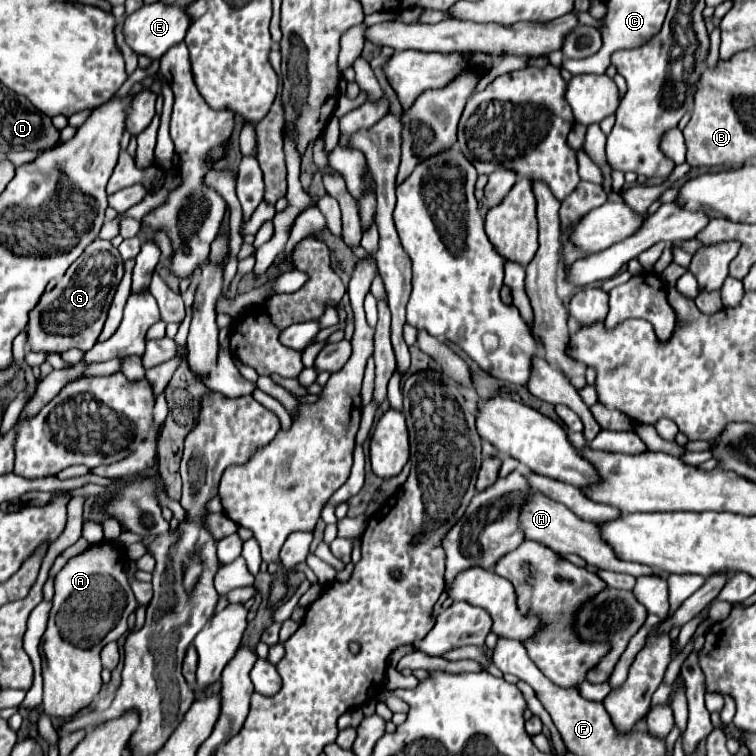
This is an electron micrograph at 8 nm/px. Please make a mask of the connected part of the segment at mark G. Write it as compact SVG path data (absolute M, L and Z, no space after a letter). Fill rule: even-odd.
M95 239L91 245L87 245L85 251L71 263L67 273L57 281L57 285L51 291L45 291L29 313L27 349L65 353L67 349L77 347L89 351L97 343L121 277L123 259L109 241Z

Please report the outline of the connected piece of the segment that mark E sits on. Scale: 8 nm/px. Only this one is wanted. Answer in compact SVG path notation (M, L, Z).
M157 1L151 5L143 5L141 9L137 9L133 15L129 15L125 19L123 37L125 37L125 43L137 55L145 55L149 59L161 59L173 45L177 45L185 39L189 25L191 25L191 19L187 19L185 11L181 11L175 5L165 5L165 3Z

